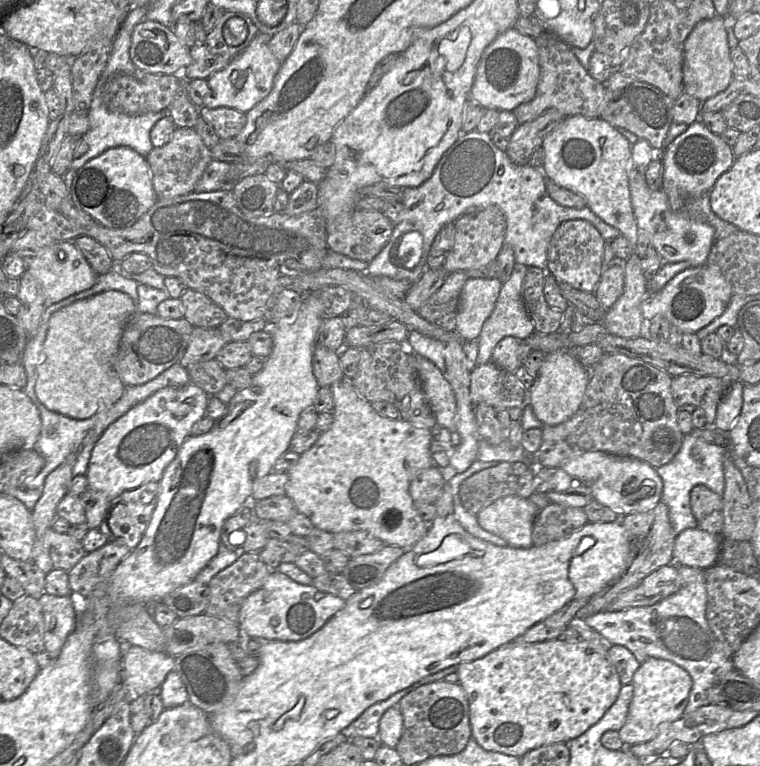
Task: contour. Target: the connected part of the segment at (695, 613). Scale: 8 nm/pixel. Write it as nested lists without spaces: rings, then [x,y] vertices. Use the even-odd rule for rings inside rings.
[[[677,566],[682,587],[676,593],[651,606],[604,610],[585,618],[585,623],[599,632],[608,645],[628,648],[639,663],[649,657],[661,658],[679,665],[690,676],[699,673],[699,670],[713,671],[712,679],[717,680],[734,670],[733,654],[714,636],[706,618],[705,569]]]

